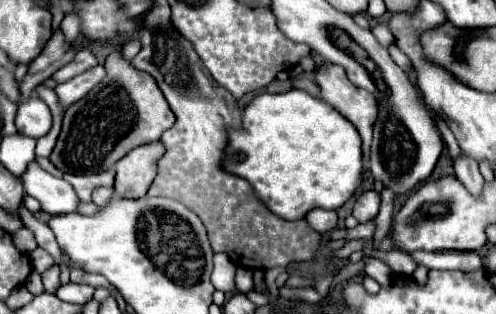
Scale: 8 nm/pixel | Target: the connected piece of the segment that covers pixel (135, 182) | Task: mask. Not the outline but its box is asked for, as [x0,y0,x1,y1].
[116,141,164,199]

